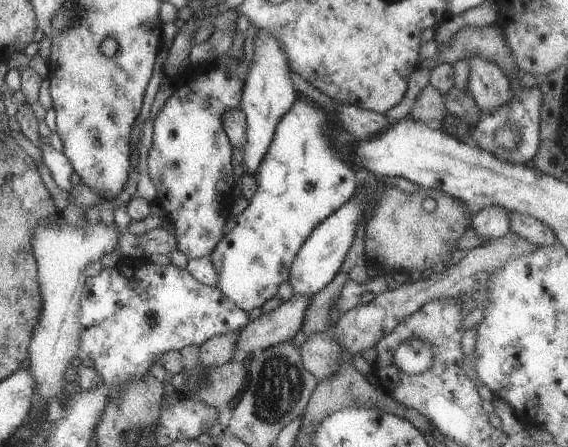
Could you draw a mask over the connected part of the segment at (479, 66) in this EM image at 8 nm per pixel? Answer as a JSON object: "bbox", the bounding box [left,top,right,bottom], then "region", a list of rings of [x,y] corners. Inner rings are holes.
{"bbox":[468,58,513,112],"region":[[[469,58],[468,91],[481,112],[495,112],[513,98],[513,89],[508,76],[497,64],[481,58]]]}

